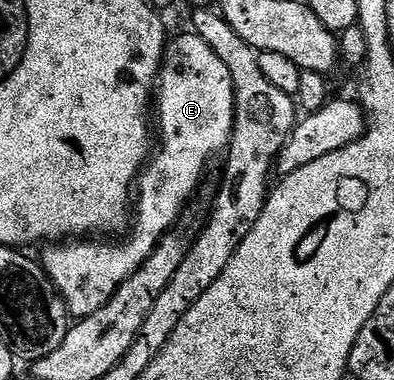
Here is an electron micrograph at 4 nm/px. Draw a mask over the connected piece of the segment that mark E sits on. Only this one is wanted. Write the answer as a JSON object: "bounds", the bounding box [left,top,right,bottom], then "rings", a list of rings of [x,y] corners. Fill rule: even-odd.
{"bounds":[40,34,234,318],"rings":[[[187,34],[187,36],[178,36],[169,41],[166,45],[166,59],[164,61],[164,71],[160,76],[160,83],[156,88],[156,128],[162,131],[162,145],[157,145],[156,151],[153,153],[152,159],[147,163],[144,171],[141,173],[140,179],[136,184],[136,212],[138,208],[138,217],[133,217],[132,228],[134,224],[134,233],[127,240],[122,240],[119,244],[101,244],[101,239],[98,238],[78,238],[73,242],[62,242],[57,246],[50,246],[43,256],[40,256],[40,263],[46,269],[46,274],[50,281],[54,283],[54,289],[58,291],[58,295],[66,302],[66,309],[70,311],[71,317],[81,318],[83,316],[91,316],[96,314],[96,310],[100,310],[100,306],[104,306],[112,298],[115,290],[129,278],[132,273],[139,267],[147,258],[154,252],[154,247],[158,241],[162,239],[170,228],[174,227],[178,219],[182,217],[182,213],[186,211],[190,200],[194,196],[194,191],[202,184],[202,175],[206,172],[206,167],[209,166],[210,160],[214,160],[218,155],[225,153],[230,147],[230,141],[234,135],[234,87],[232,86],[232,74],[228,74],[228,66],[224,66],[224,62],[220,62],[218,55],[212,50],[212,46],[208,46],[208,42],[204,42],[200,37]]]}

